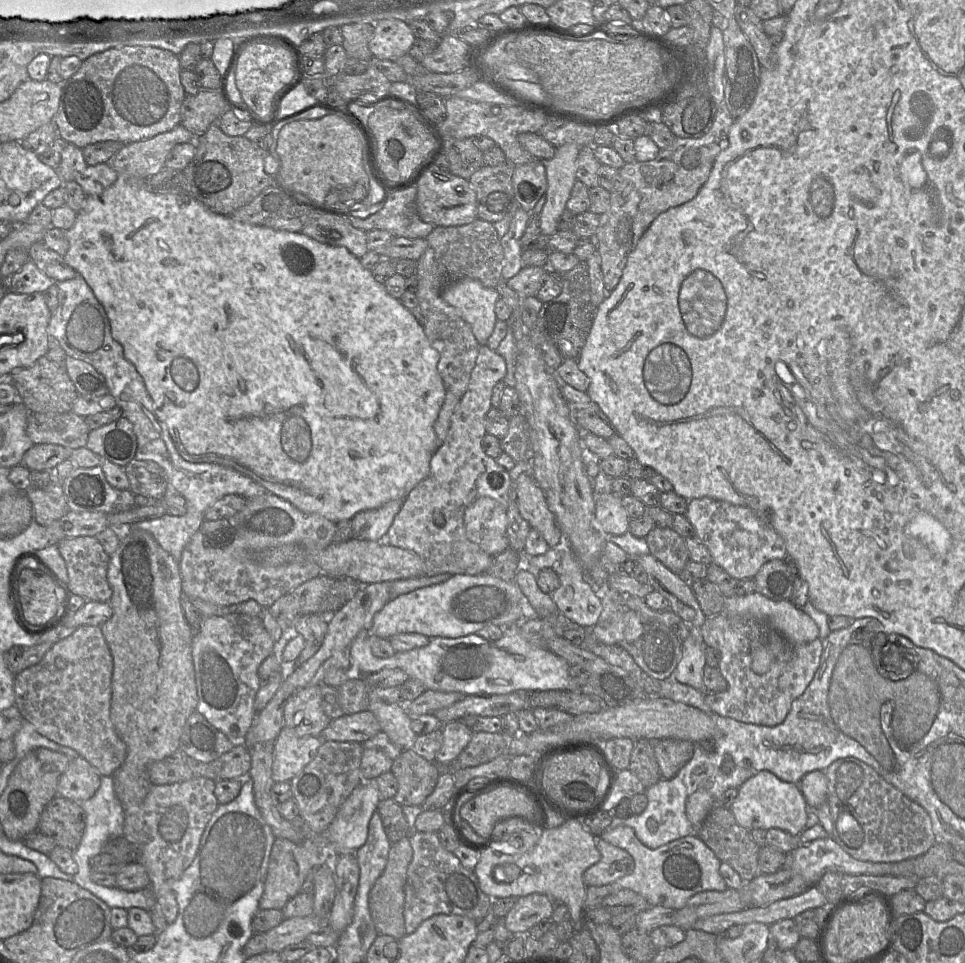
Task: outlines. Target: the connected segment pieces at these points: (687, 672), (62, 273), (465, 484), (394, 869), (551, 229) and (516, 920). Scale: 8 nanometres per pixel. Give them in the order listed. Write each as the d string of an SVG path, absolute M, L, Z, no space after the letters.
M693 632L682 642L682 657L673 672L673 678L697 690L705 691L703 670L706 665L704 644Z
M43 242L32 244L28 249L28 254L29 259L39 270L54 282L69 280L77 275L77 271L69 266L60 254L48 248Z
M487 345L480 346L467 390L455 407L445 440L433 454L429 475L404 498L385 536L385 542L417 553L425 563L425 575L440 573L481 574L491 566L494 556L467 538L463 522L465 509L477 498L490 497L506 509L513 481L509 471L483 450L486 414L492 407L494 386L507 373L505 359Z
M408 837L392 843L386 867L369 892L369 909L378 935L388 935L397 940L406 935L404 920L405 884L412 856L413 850Z
M564 144L556 148L552 159L545 162L548 188L546 204L540 215L543 236L557 232L557 223L566 210L577 181L577 160L581 148L577 144Z
M533 893L518 897L505 916L504 924L513 935L526 935L541 920L551 918L554 907L555 902L544 894Z

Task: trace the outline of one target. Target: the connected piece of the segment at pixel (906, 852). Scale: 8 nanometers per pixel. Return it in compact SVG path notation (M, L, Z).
M854 757L840 758L825 770L833 830L830 835L852 857L869 862L901 862L924 854L936 842L926 810Z

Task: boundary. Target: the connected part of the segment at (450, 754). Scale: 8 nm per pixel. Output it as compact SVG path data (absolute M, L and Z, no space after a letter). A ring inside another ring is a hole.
M461 721L444 723L442 726L443 744L438 751L435 763L438 766L449 767L451 763L469 744L473 731Z

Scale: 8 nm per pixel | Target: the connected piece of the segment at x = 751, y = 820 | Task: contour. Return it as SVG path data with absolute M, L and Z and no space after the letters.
M767 770L759 771L739 787L730 809L738 824L747 830L780 828L799 837L806 829L807 802L798 784L783 781Z

